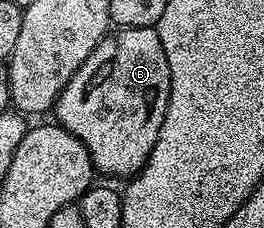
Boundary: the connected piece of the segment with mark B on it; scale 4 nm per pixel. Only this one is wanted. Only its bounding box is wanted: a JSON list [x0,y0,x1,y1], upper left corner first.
[52,28,169,179]

